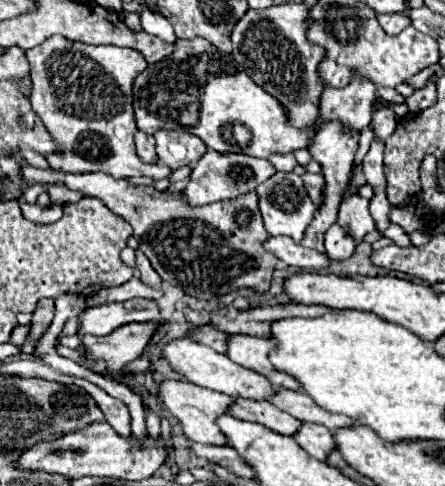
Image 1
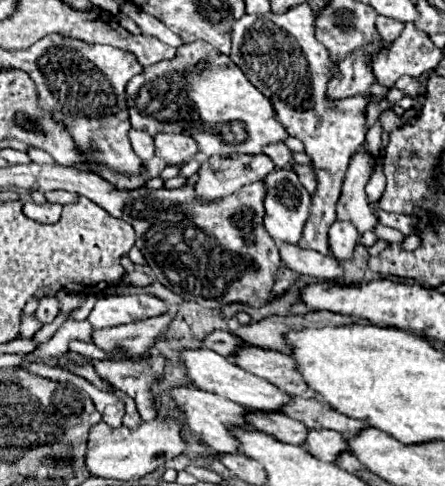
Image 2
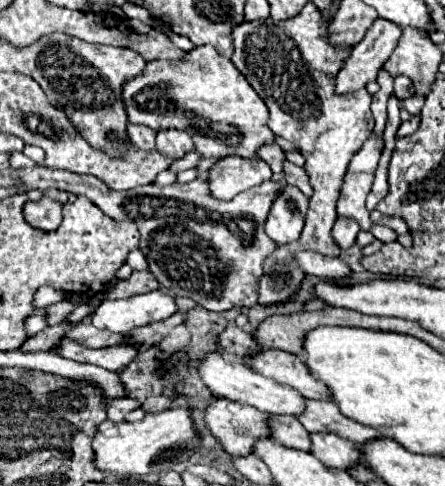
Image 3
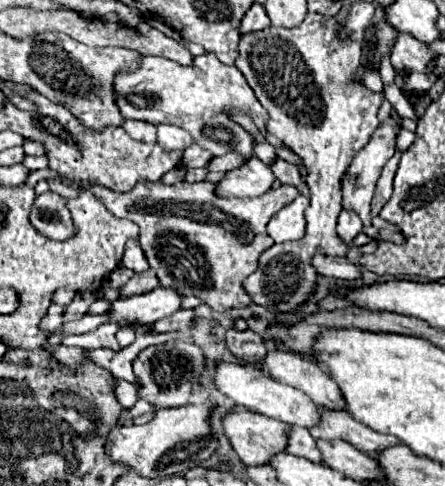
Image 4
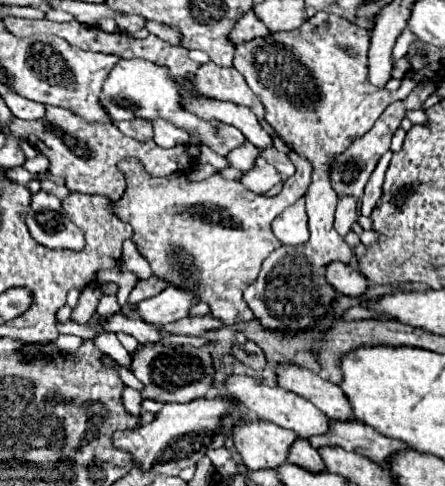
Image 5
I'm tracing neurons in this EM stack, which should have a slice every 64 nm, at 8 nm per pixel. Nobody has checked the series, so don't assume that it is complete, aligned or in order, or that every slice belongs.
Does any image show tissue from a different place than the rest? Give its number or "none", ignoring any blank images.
none

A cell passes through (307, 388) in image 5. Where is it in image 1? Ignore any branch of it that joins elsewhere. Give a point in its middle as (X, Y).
(252, 352)

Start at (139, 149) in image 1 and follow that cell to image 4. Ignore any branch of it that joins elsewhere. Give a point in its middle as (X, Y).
(146, 132)

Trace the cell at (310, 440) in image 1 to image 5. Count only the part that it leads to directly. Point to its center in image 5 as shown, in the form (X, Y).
(378, 479)

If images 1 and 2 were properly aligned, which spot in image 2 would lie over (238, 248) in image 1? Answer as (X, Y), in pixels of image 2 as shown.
(238, 249)

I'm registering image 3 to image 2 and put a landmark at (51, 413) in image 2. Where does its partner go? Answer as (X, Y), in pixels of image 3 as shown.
(50, 411)

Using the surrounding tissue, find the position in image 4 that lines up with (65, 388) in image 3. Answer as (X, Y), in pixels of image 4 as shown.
(70, 392)

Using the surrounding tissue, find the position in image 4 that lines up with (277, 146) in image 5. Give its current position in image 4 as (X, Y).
(275, 151)

